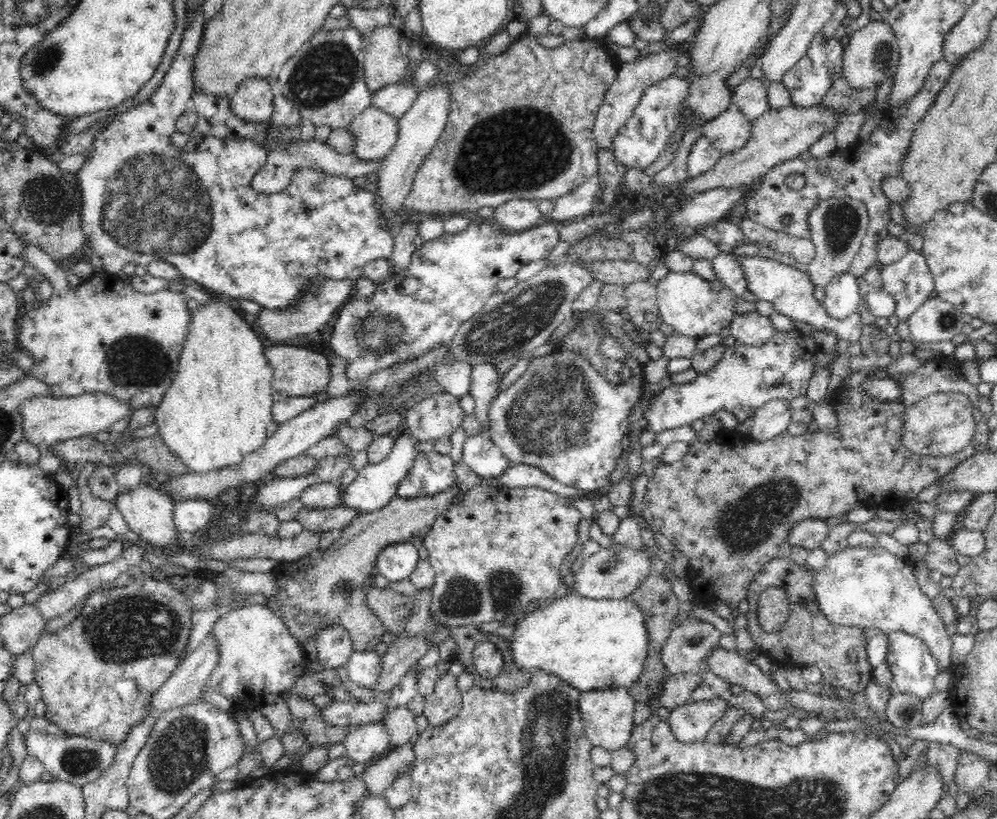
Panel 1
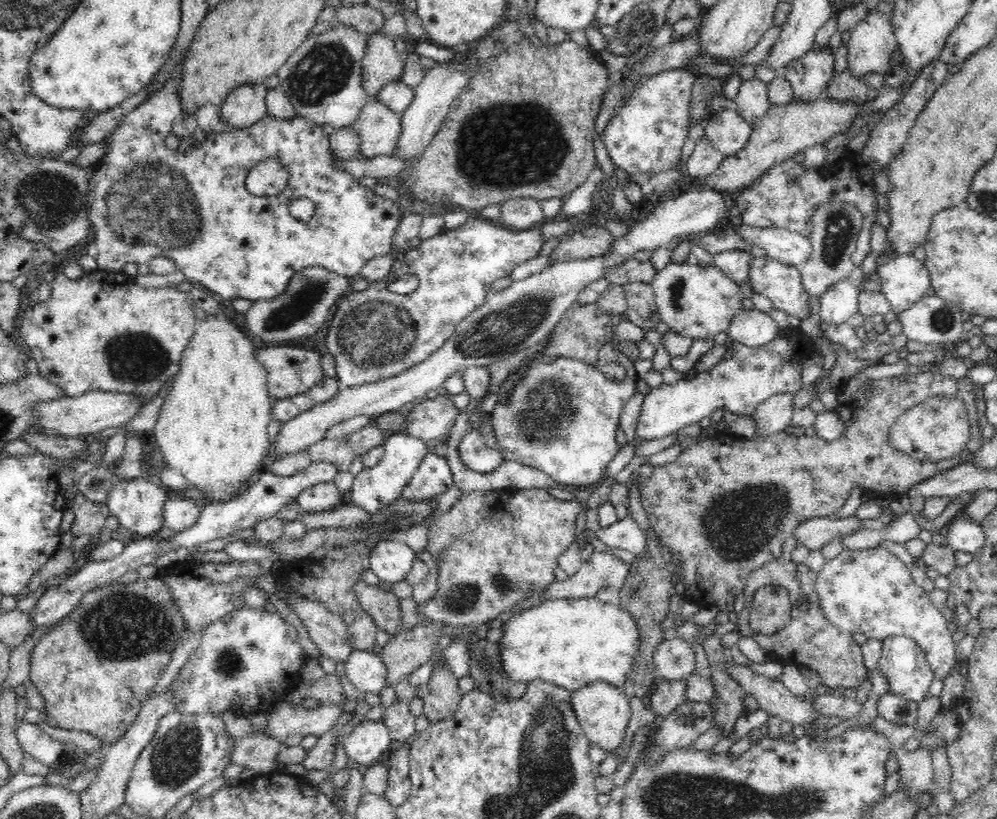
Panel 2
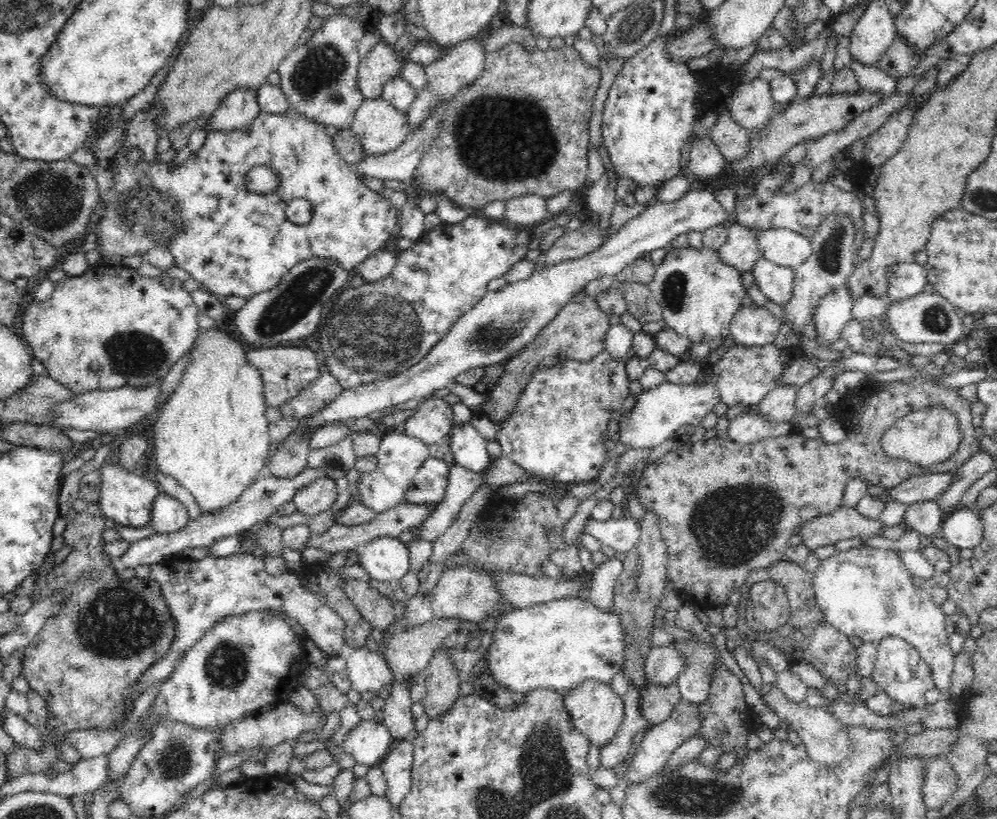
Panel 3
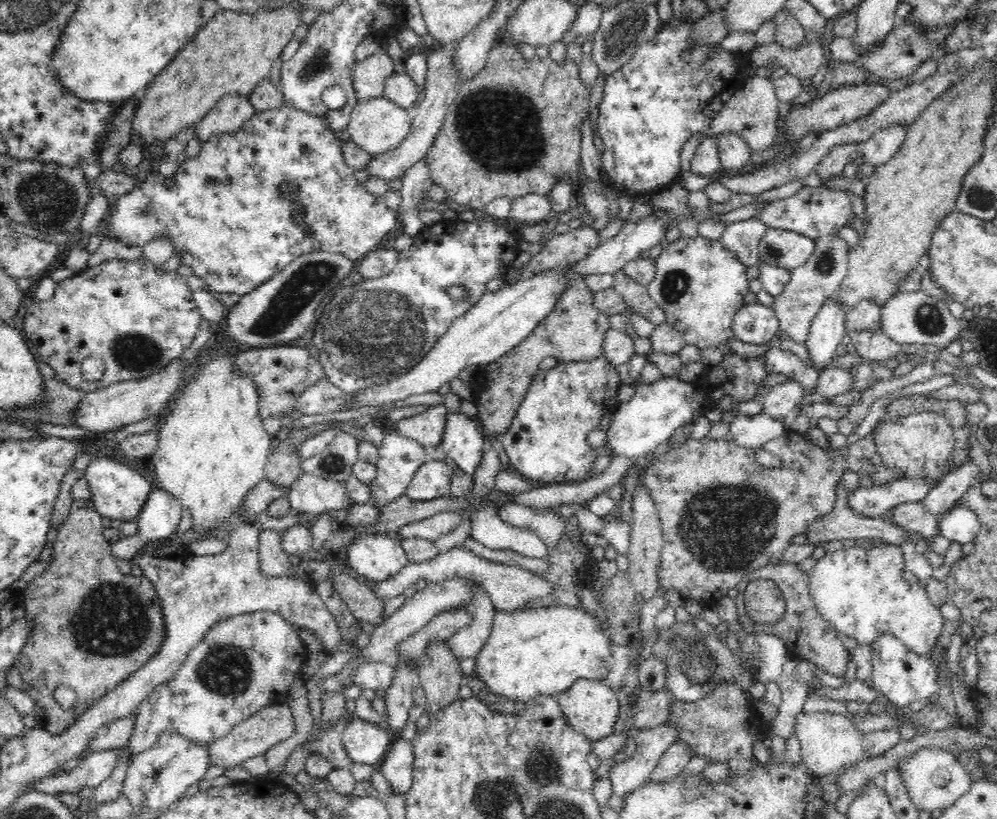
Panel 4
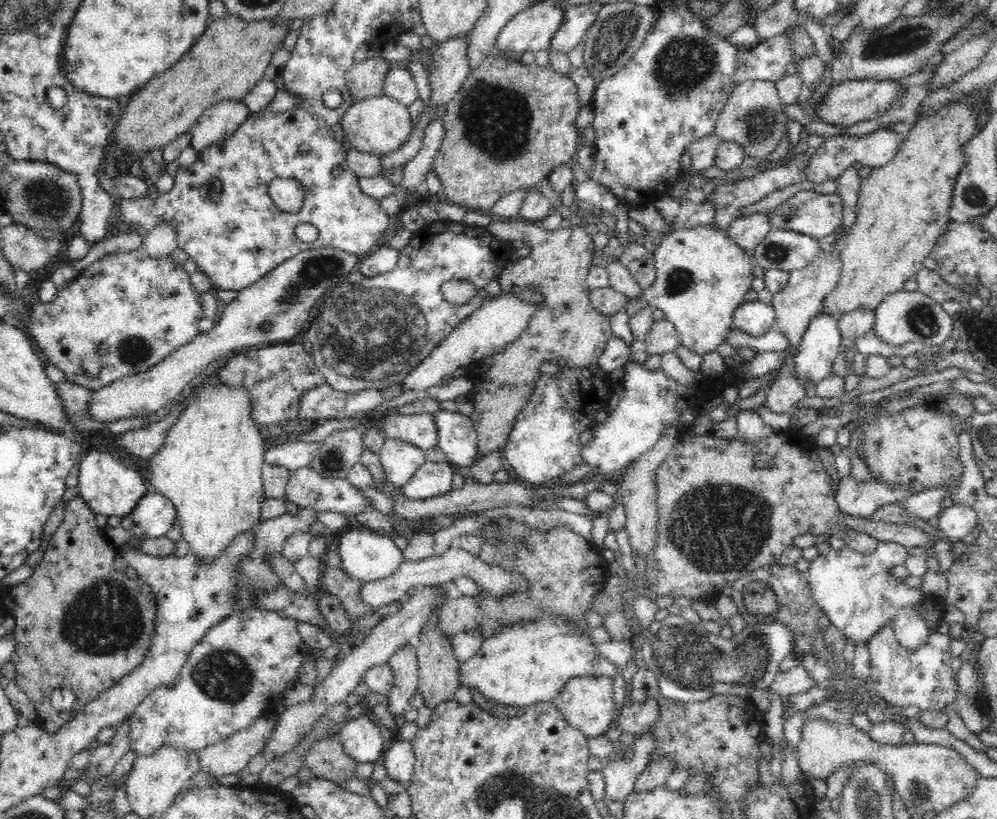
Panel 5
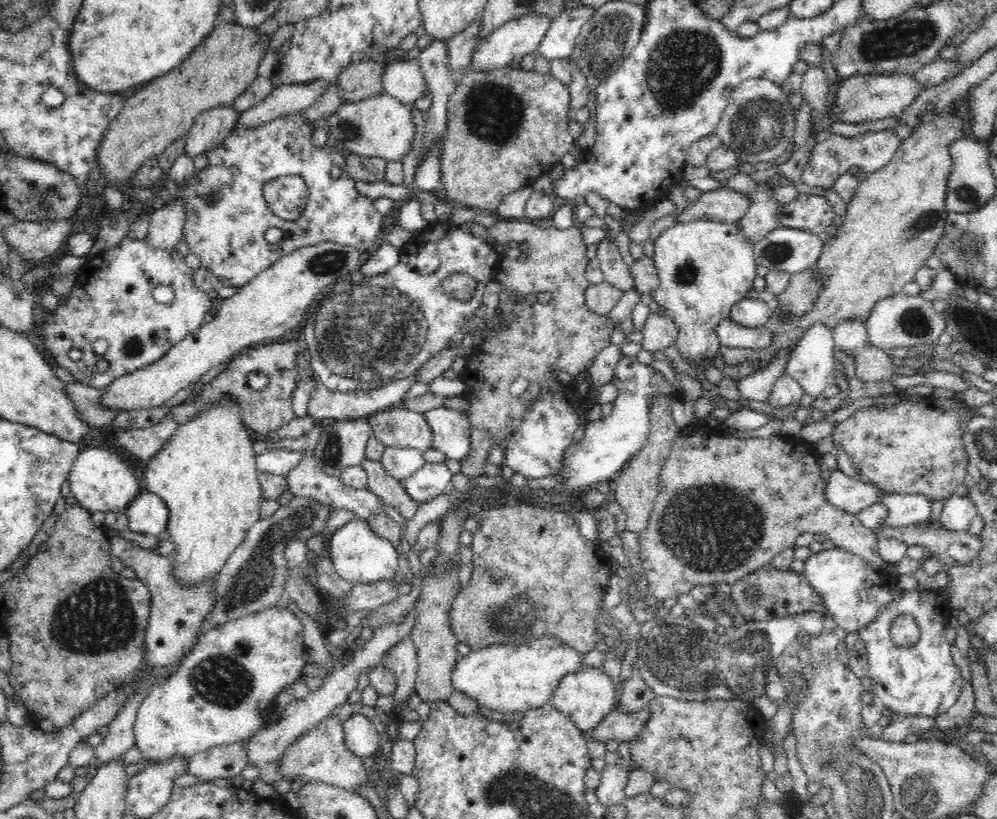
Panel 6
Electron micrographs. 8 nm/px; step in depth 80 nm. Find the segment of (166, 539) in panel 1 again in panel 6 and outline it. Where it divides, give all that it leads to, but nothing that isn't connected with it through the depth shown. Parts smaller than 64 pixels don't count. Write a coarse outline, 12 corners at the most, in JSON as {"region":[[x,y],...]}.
{"region":[[79,452],[68,482],[90,512],[123,512],[143,492],[115,453]]}

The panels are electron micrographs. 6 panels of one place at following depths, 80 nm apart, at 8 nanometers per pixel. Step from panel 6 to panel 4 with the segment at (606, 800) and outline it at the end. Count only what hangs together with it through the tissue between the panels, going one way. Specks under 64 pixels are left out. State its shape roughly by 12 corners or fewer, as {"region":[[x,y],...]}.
{"region":[[668,724],[642,730],[634,754],[612,763],[613,793],[644,785],[680,729]]}

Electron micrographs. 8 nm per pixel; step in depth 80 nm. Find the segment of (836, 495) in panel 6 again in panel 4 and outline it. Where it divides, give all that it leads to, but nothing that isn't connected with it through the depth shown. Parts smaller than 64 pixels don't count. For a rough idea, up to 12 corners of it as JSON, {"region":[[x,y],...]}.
{"region":[[898,478],[847,496],[858,515],[882,517],[921,502],[937,482]]}

